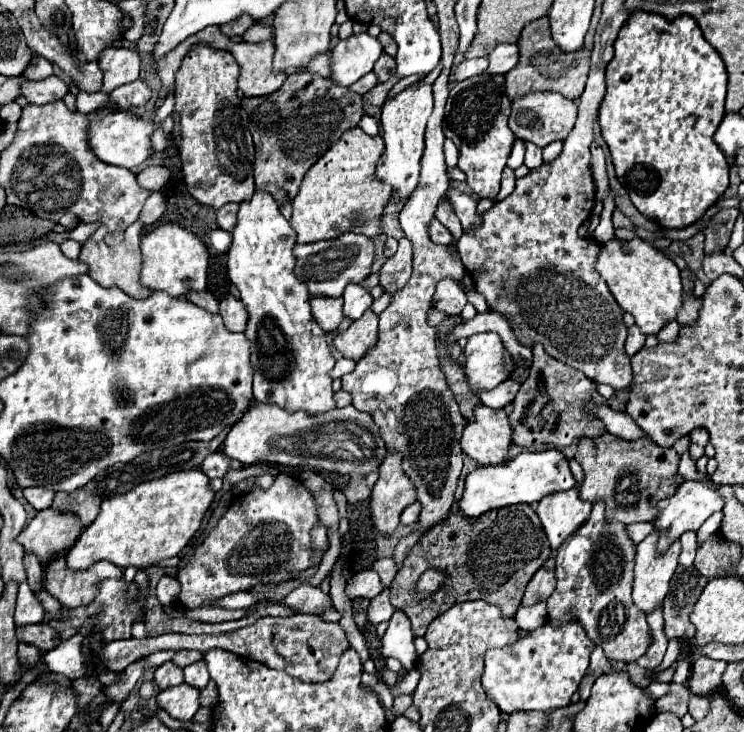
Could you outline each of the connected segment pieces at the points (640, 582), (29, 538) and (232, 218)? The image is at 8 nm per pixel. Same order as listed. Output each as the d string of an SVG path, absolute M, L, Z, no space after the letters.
M654 532L636 546L632 600L644 614L662 606L680 556L680 542L674 542L664 556L656 556L656 540L658 534Z
M42 510L38 512L30 524L18 534L18 544L24 546L28 554L36 554L46 566L54 556L66 554L70 546L74 546L82 526L78 518L68 512L58 510Z
M228 202L226 206L218 208L218 210L216 210L218 226L220 226L222 230L232 232L232 228L234 228L234 224L236 224L236 212L238 212L238 204L234 204L234 202Z

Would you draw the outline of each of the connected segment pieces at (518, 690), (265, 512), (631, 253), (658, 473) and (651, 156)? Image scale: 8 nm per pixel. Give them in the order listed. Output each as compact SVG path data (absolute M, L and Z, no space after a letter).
M568 620L560 626L546 622L542 628L520 636L518 642L486 652L486 668L482 676L484 692L506 714L514 710L550 712L568 706L588 668L594 648L596 644L590 642L578 620Z
M278 474L274 484L268 490L252 490L240 498L236 498L226 514L218 520L216 528L206 536L206 540L196 548L192 560L178 572L178 582L182 586L178 604L184 610L198 610L198 608L220 608L216 600L242 592L252 590L256 586L266 584L280 584L292 578L298 578L312 566L314 548L312 548L312 528L320 524L318 506L310 490L298 480L288 474Z
M612 238L604 242L596 270L606 280L610 294L616 298L618 306L634 316L634 322L642 334L658 334L678 316L682 306L680 270L662 250L656 250L648 242L642 242L640 238L630 242Z
M612 434L600 438L582 438L574 454L584 470L584 480L578 486L580 498L586 502L606 504L606 522L652 522L656 516L656 504L670 498L676 492L674 474L680 456L672 448L656 446L648 436L628 442Z
M632 12L630 18L624 22L616 42L614 42L614 58L608 62L606 68L606 94L602 100L602 106L598 110L598 122L600 122L600 130L602 130L602 138L610 150L612 156L612 164L616 168L616 176L620 180L620 184L628 190L630 200L634 202L634 206L650 220L658 222L664 228L686 228L692 222L696 222L728 188L728 162L726 156L722 154L722 150L714 144L712 136L716 132L716 128L720 126L722 118L724 118L724 96L726 96L726 84L728 84L728 76L724 70L724 62L720 58L720 54L704 40L698 24L694 22L694 18L690 16L678 16L674 20L668 20L664 16L652 14L652 12Z

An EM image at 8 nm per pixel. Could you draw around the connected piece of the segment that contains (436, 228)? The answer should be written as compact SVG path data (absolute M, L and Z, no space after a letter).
M434 218L434 222L430 224L430 238L432 238L436 244L450 244L450 242L454 242L450 230L446 230L436 218Z

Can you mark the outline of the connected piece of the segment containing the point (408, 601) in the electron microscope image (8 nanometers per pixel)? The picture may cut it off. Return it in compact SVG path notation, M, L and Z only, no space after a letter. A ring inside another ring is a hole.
M528 504L490 510L474 518L472 524L456 524L456 514L450 514L444 522L430 528L428 534L424 534L410 550L404 566L392 582L390 602L394 608L408 614L414 636L424 636L426 628L436 616L440 616L440 612L446 612L452 604L466 600L486 600L498 606L504 618L512 618L520 608L528 580L544 564L544 560L550 558L550 554L550 544L544 536L540 518ZM428 568L442 570L446 580L434 594L418 598L416 582Z

